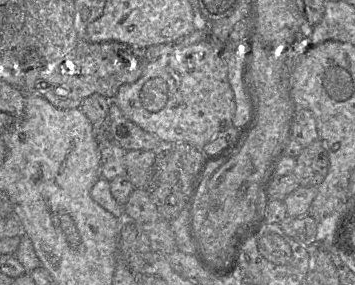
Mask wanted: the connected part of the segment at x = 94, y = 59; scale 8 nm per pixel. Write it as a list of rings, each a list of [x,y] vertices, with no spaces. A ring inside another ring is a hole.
[[[78,39],[76,45],[63,57],[50,61],[43,66],[27,70],[25,73],[25,91],[28,94],[45,98],[60,109],[79,108],[83,100],[93,94],[99,94],[113,100],[120,86],[136,82],[143,74],[149,64],[145,49],[118,42],[92,43],[89,40]]]

